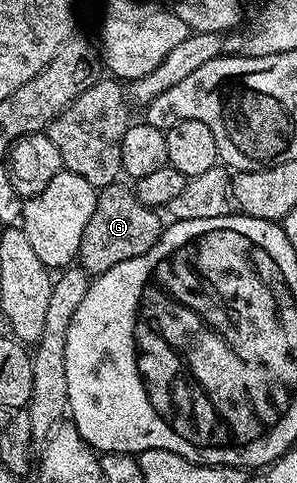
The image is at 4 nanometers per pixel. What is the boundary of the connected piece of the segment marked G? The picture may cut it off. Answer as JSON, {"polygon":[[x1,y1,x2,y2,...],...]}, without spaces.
{"polygon":[[124,183,108,184,97,193,95,214,91,214,91,222,87,222,87,230,83,232,83,242,77,255,80,267,96,278,103,275,111,266,119,266,119,262,127,262,131,258,139,258,155,246,161,237,163,223,154,209,143,206,132,191,123,186]]}

